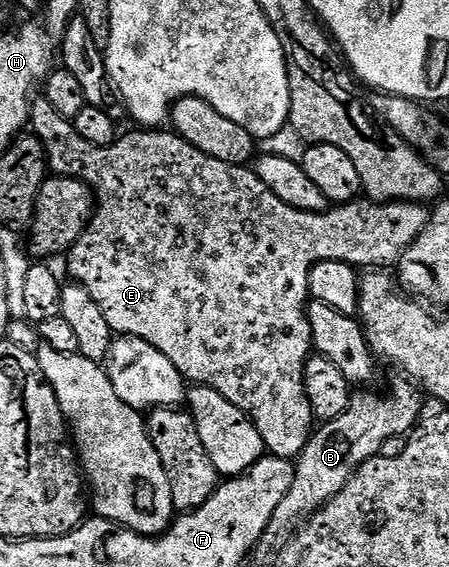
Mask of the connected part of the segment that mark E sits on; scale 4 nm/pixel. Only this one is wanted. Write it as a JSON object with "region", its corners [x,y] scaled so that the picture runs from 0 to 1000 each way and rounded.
{"region":[[[82,175],[69,185],[69,235],[71,240],[91,247],[91,257],[100,263],[100,280],[107,296],[131,312],[174,312],[198,328],[214,362],[207,379],[198,386],[198,397],[189,411],[163,430],[163,437],[149,448],[154,459],[154,481],[165,497],[192,510],[220,534],[220,549],[238,570],[252,578],[254,589],[272,594],[307,594],[336,612],[363,619],[381,640],[390,640],[394,653],[412,665],[414,674],[430,679],[465,679],[497,704],[514,704],[532,725],[541,725],[568,746],[577,767],[586,767],[586,781],[592,794],[612,806],[641,806],[659,810],[684,788],[690,771],[697,769],[702,744],[693,711],[684,704],[679,688],[679,642],[688,638],[699,621],[697,600],[693,598],[693,570],[688,568],[688,481],[710,464],[722,460],[762,460],[788,471],[822,467],[824,476],[857,478],[882,469],[893,451],[924,429],[924,422],[942,407],[942,400],[955,392],[958,370],[944,360],[927,354],[824,354],[797,351],[771,354],[748,365],[735,365],[719,376],[686,376],[666,372],[657,365],[639,365],[586,316],[561,296],[543,291],[517,291],[494,287],[490,280],[470,280],[470,273],[452,273],[425,252],[396,242],[383,231],[305,231],[314,235],[287,235],[263,240],[249,256],[238,259],[212,259],[212,252],[194,252],[183,245],[176,231],[167,231],[160,212],[136,206],[114,182],[98,175]]]}

